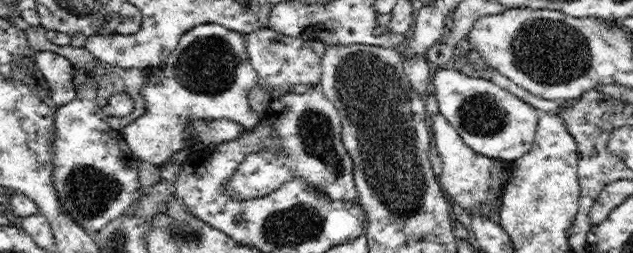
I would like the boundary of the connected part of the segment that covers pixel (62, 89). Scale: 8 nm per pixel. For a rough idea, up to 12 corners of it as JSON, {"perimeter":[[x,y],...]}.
{"perimeter":[[54,50],[40,51],[35,65],[52,101],[70,103],[74,66]]}

